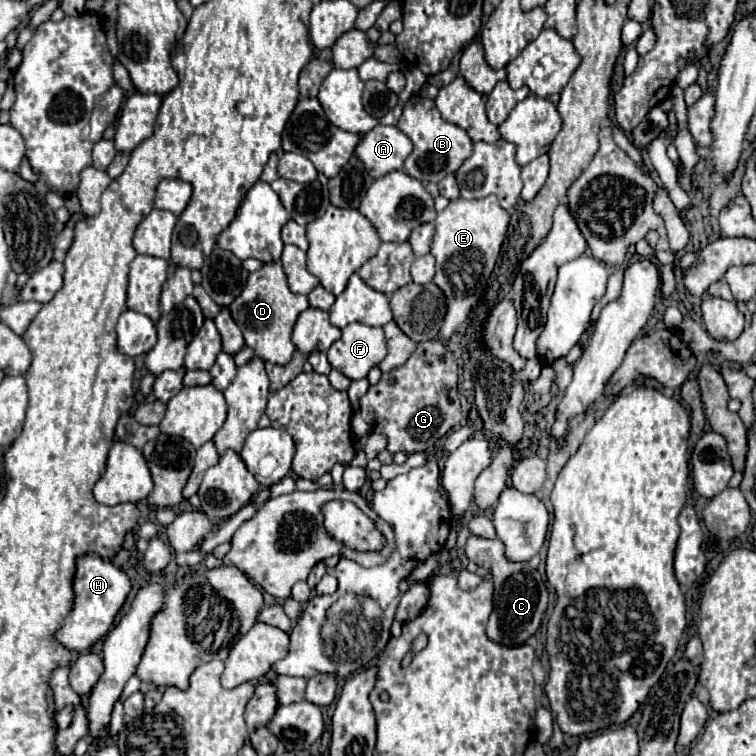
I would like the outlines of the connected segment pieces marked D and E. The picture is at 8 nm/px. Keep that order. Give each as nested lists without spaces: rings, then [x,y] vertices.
[[[267,262],[259,270],[251,272],[245,288],[229,306],[233,320],[239,324],[245,344],[253,348],[253,352],[273,364],[287,364],[295,352],[295,344],[291,342],[293,326],[303,310],[309,308],[309,300],[303,294],[293,294],[287,286],[287,276],[281,268],[281,262]]]
[[[487,196],[479,200],[457,198],[437,214],[435,218],[435,238],[431,244],[431,254],[437,260],[437,274],[433,282],[445,292],[447,316],[439,330],[441,338],[451,338],[457,328],[467,320],[469,310],[477,304],[481,292],[487,286],[487,278],[497,262],[501,244],[505,240],[509,226],[509,214],[497,202],[497,198]]]

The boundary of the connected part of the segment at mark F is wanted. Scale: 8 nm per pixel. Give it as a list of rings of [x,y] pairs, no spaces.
[[[349,324],[343,336],[331,344],[327,358],[329,364],[341,370],[349,380],[359,380],[369,374],[387,356],[387,342],[381,328],[365,324]]]

